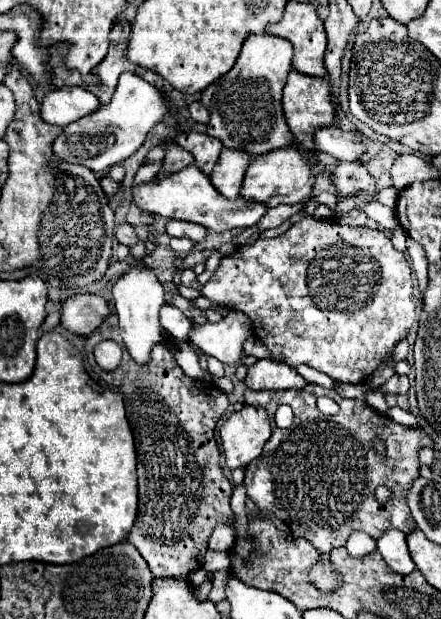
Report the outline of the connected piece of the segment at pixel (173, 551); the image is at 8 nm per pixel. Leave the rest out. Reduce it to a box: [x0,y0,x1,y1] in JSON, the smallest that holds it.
[85,314,235,578]

